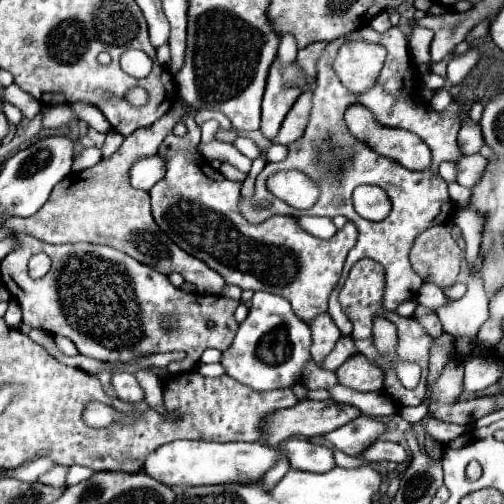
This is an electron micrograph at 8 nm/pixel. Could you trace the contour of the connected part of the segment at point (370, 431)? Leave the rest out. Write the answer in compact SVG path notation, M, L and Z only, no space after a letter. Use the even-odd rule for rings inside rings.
M358 416L356 420L340 426L338 430L332 430L326 438L344 454L348 456L358 456L368 444L380 438L384 432L384 424L376 422L368 416Z

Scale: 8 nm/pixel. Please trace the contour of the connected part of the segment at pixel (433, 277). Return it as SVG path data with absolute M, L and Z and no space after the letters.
M438 224L422 232L410 252L414 272L424 280L436 284L440 290L454 286L464 266L464 252L450 236L450 224Z

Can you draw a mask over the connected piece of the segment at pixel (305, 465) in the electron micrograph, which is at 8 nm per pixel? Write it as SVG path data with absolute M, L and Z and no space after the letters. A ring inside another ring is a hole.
M290 438L284 446L286 456L290 460L290 466L296 470L308 470L308 472L326 472L334 468L332 452L324 446L316 446L308 440Z

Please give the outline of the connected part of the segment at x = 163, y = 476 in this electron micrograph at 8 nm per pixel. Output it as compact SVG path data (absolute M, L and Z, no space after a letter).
M174 440L154 450L144 464L144 472L166 486L204 486L224 482L254 482L270 470L278 460L278 448L264 446L260 442L198 442L198 440Z

